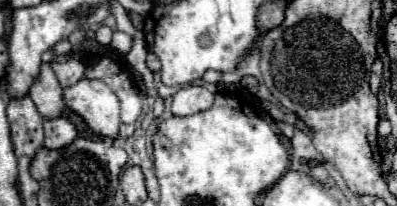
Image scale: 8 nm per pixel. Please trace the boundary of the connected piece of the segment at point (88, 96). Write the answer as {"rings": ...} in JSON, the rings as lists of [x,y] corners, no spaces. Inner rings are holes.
{"rings":[[[80,79],[76,85],[64,89],[64,101],[94,133],[112,139],[118,135],[120,101],[104,81]]]}

